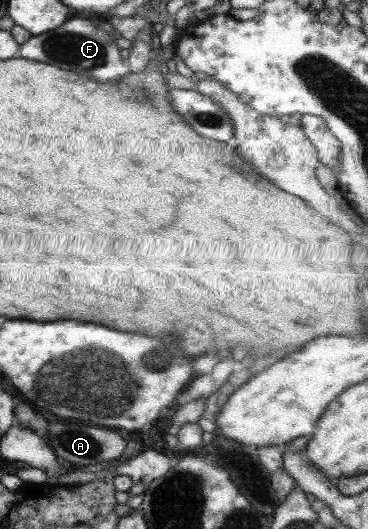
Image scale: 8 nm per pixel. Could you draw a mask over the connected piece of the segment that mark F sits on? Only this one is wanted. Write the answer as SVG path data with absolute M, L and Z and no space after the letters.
M72 17L54 30L39 35L31 35L21 45L17 56L52 64L76 74L90 76L98 82L118 80L131 73L126 53L116 45L115 38L107 31L100 29L97 22L90 20L90 18Z

